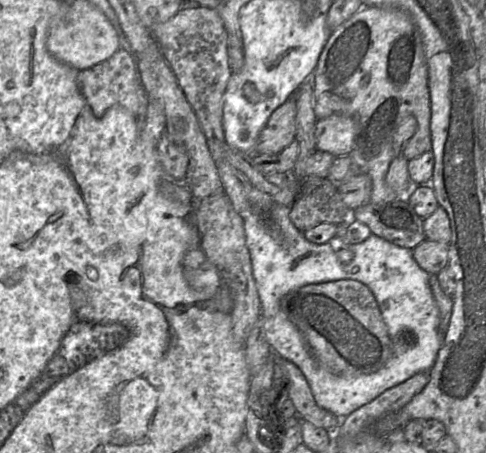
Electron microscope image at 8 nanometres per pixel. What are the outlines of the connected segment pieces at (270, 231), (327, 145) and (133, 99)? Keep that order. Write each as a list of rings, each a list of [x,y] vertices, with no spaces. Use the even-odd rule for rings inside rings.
[[[254,188],[250,193],[249,208],[244,215],[246,245],[250,253],[253,277],[260,299],[261,318],[266,338],[273,352],[278,357],[293,363],[299,368],[305,376],[313,397],[320,408],[342,419],[358,408],[370,403],[386,390],[411,378],[413,375],[431,370],[444,339],[443,335],[439,332],[439,309],[429,284],[430,274],[420,268],[413,258],[411,249],[394,245],[374,234],[371,234],[359,244],[346,244],[343,241],[342,235],[346,228],[355,221],[353,212],[349,212],[349,216],[338,225],[338,233],[329,243],[312,243],[291,222],[289,218],[290,207],[276,202],[269,194],[265,194]],[[340,249],[347,249],[353,253],[353,258],[349,263],[339,261],[336,252]],[[338,280],[357,280],[365,284],[373,293],[388,328],[392,343],[391,358],[384,367],[374,373],[336,375],[325,370],[312,356],[306,341],[281,309],[280,300],[286,294],[305,285]]]
[[[332,114],[318,120],[316,124],[316,149],[329,152],[335,157],[348,155],[354,146],[357,133],[357,122],[352,117]]]
[[[119,49],[104,62],[88,69],[79,70],[77,83],[93,114],[97,117],[101,117],[113,106],[125,108],[137,120],[146,114],[150,97],[141,82],[134,56],[126,50]]]

